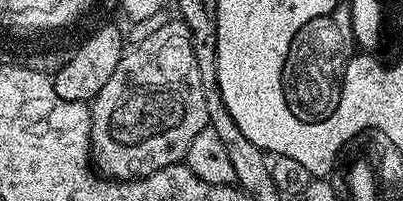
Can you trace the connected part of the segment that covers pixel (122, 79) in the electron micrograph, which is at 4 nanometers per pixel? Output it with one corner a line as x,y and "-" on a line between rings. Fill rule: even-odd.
181,19
173,20
152,30
135,49
127,48
116,71
112,71
112,79
108,79
94,100
89,102
90,156
103,177
135,181
137,177
147,177
169,165
185,162
192,139
209,126
204,83
200,79
200,67
196,67
190,32

